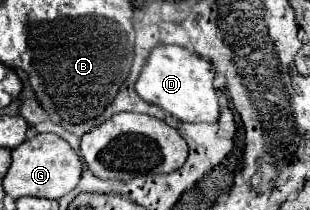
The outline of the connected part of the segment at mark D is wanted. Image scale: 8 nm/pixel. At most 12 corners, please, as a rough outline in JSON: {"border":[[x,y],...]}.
{"border":[[157,46],[135,82],[181,122],[215,124],[211,62]]}

